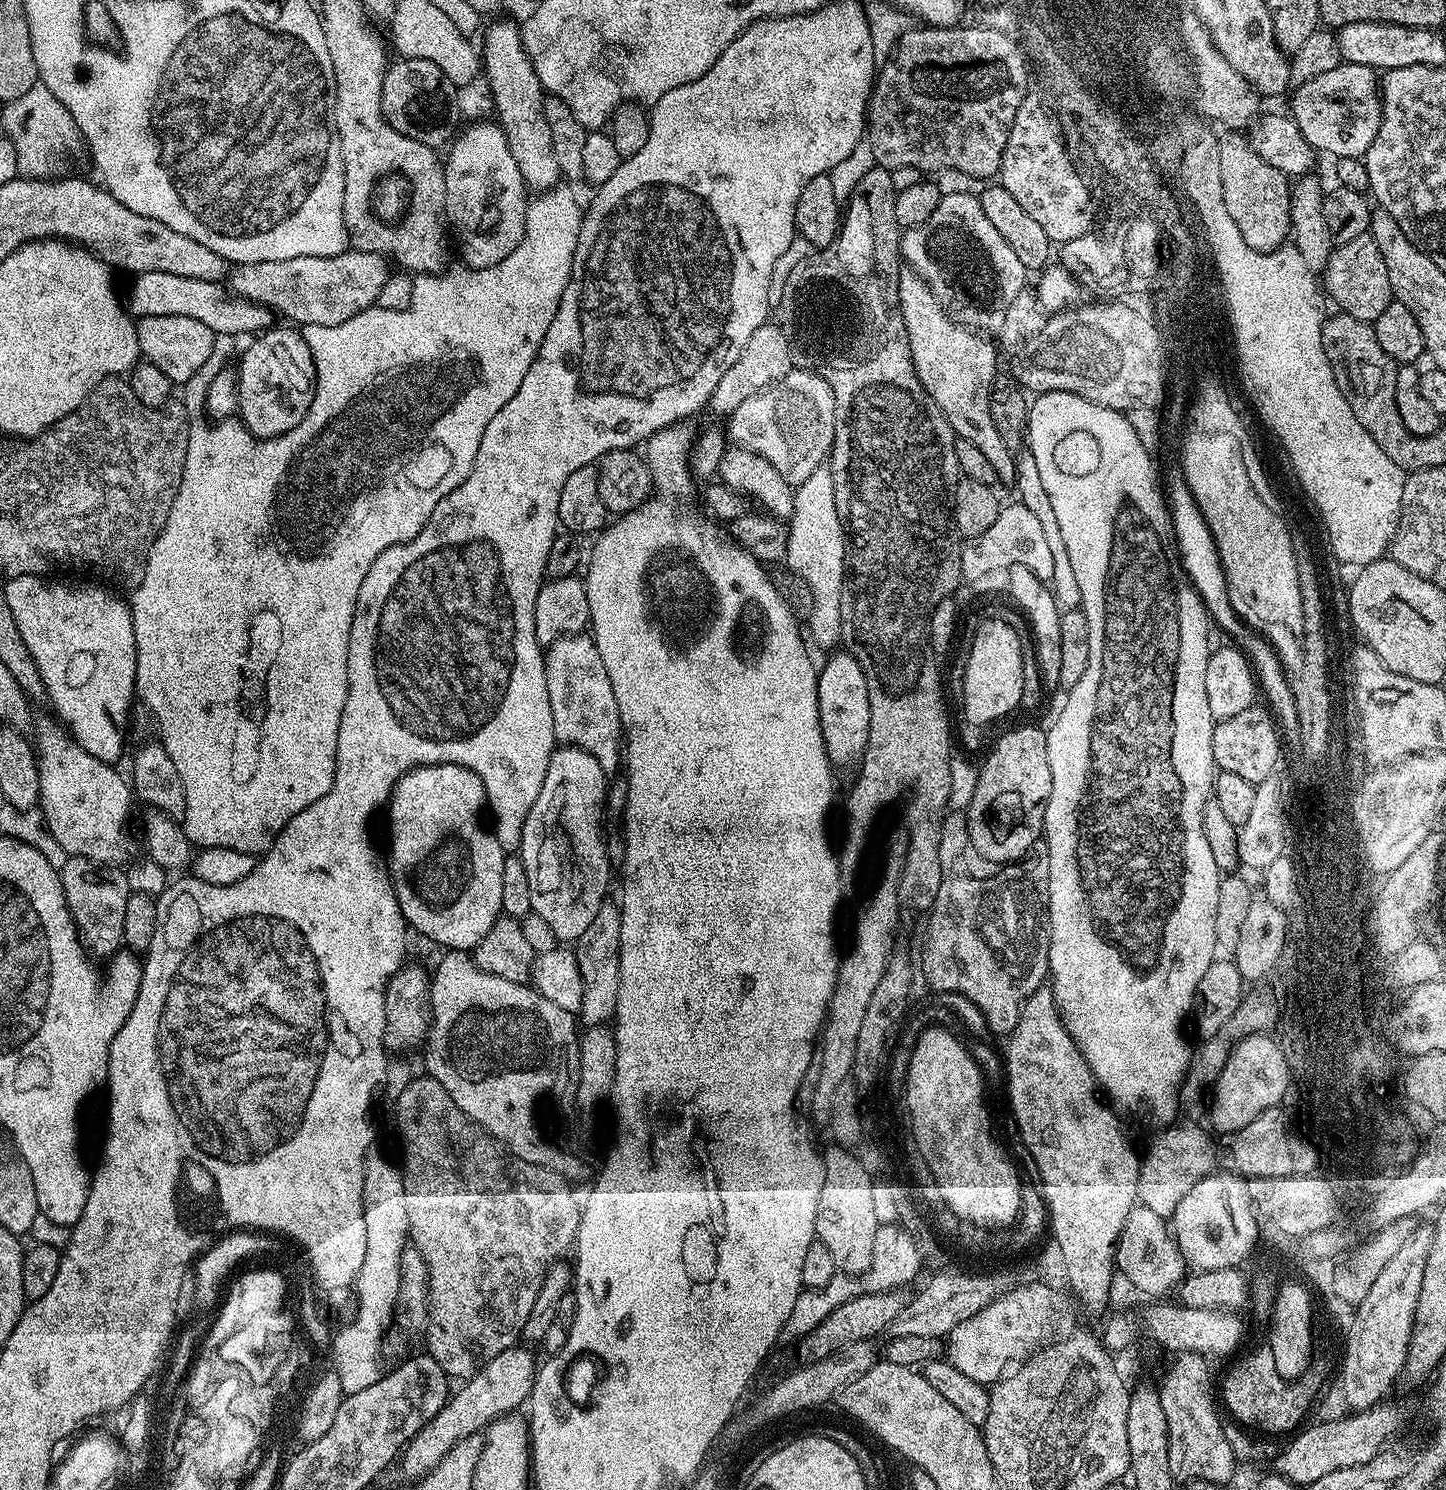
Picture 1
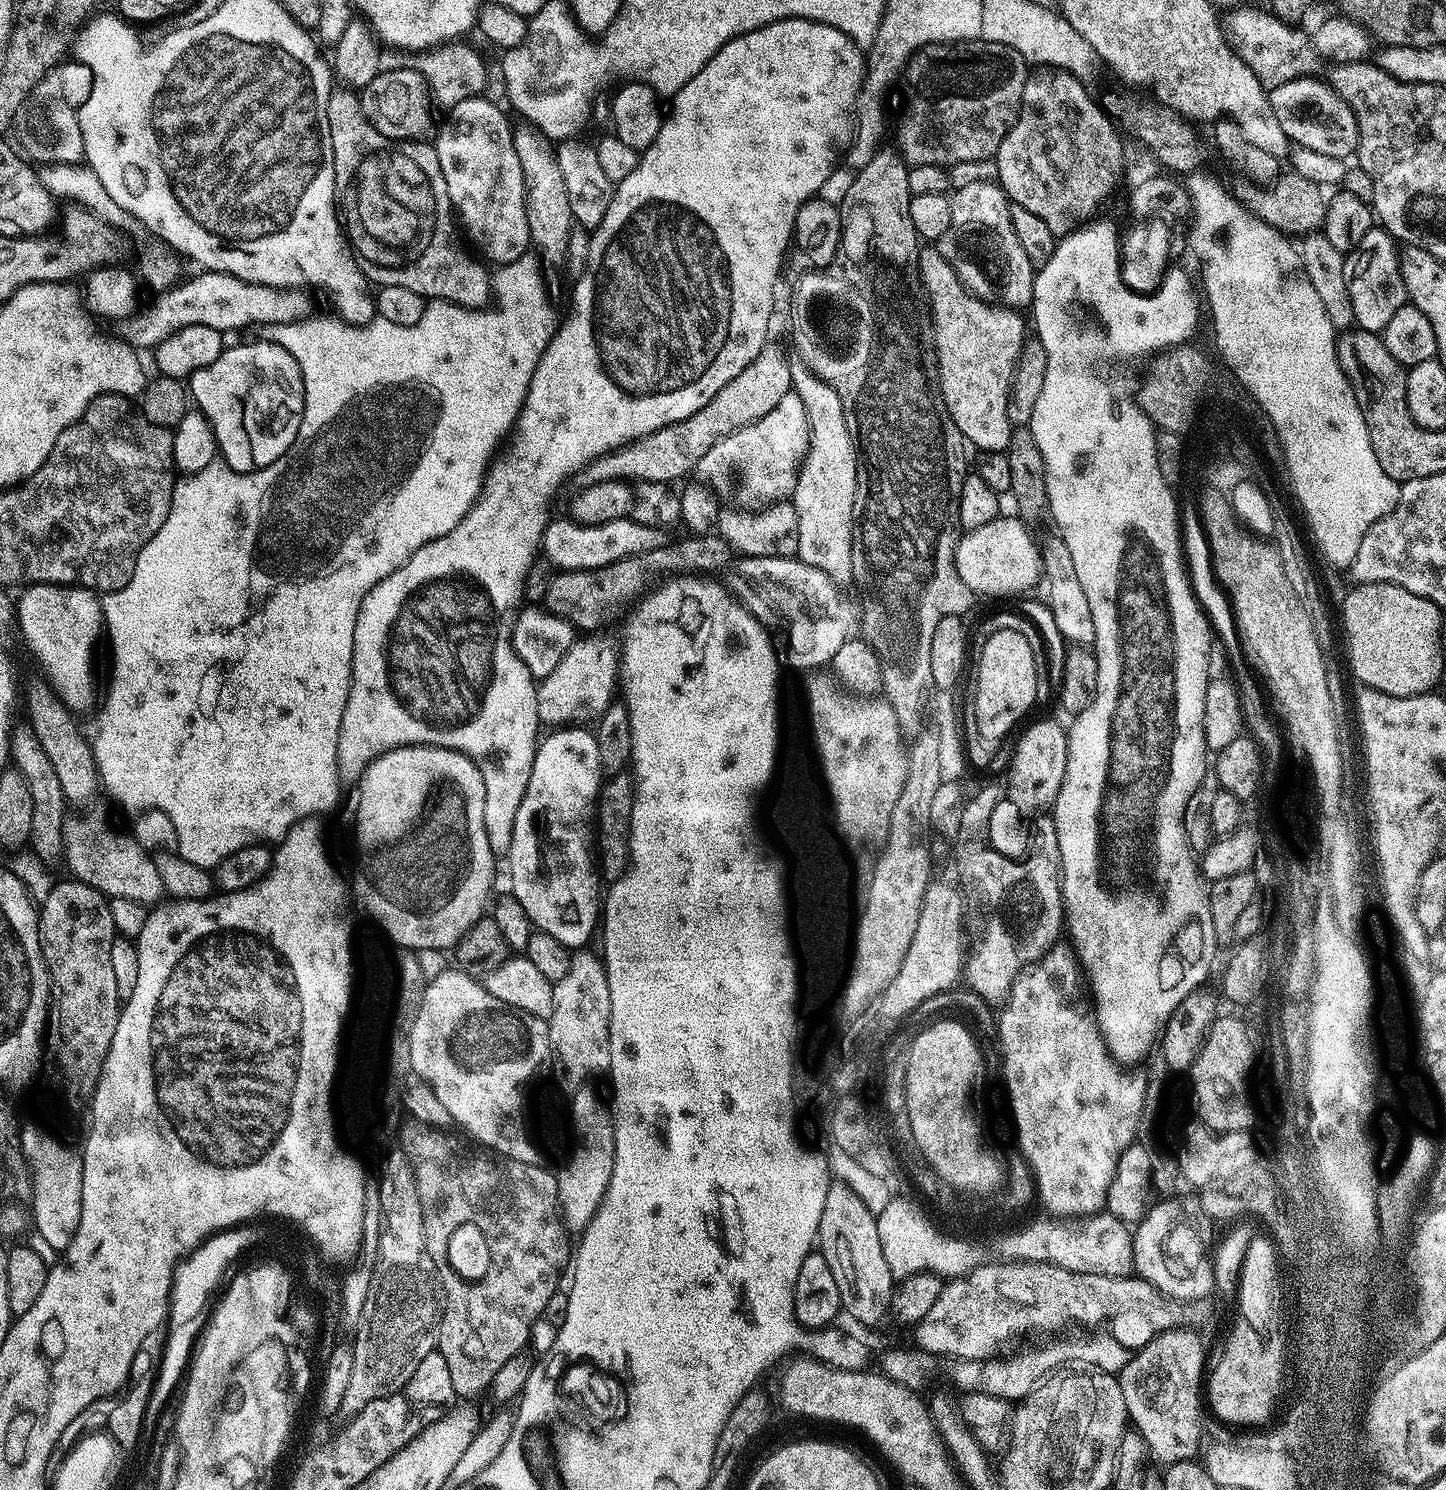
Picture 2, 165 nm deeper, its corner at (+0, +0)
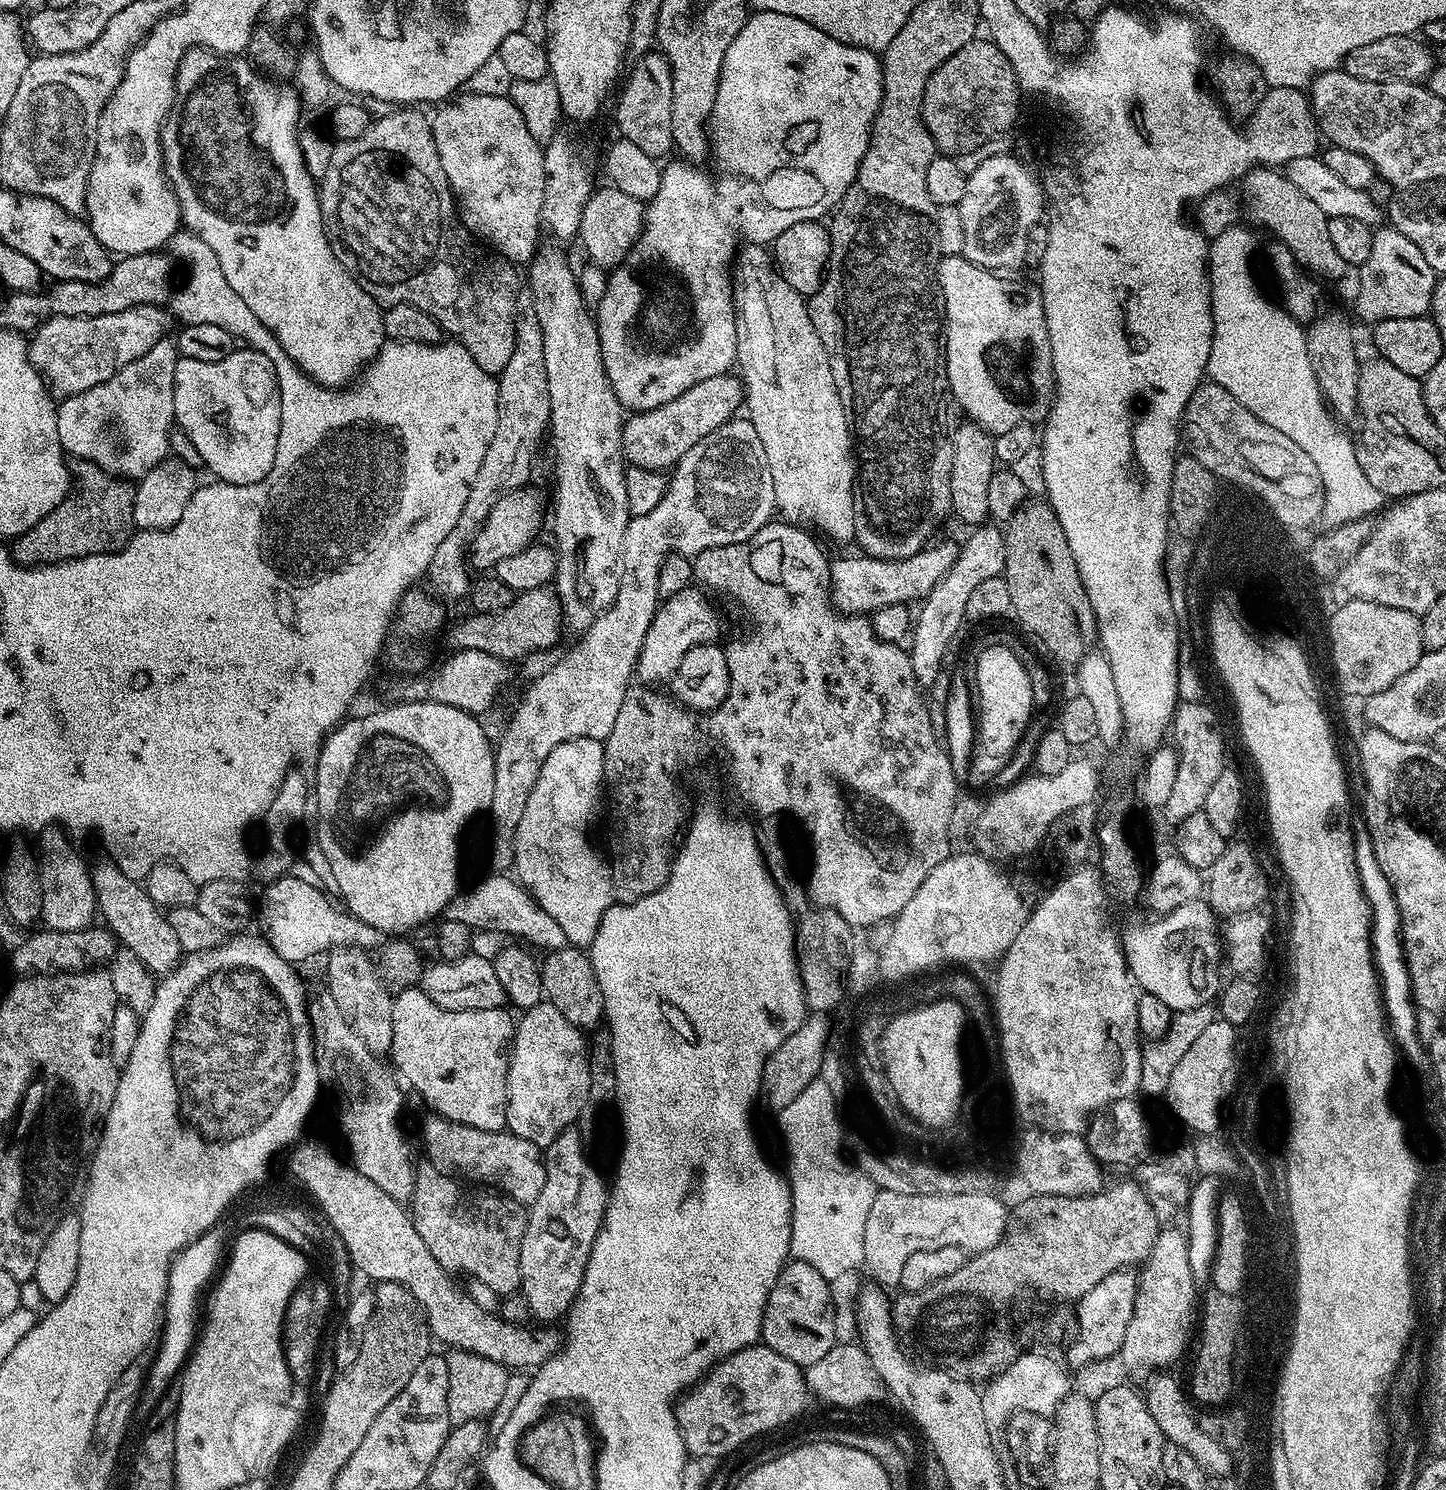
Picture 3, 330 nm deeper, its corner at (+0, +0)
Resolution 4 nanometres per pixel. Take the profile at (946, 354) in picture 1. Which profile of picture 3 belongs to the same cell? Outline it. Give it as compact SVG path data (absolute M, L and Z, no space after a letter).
M964 255L940 256L936 277L944 310L944 356L948 367L948 390L951 399L973 424L982 426L993 437L1006 434L1020 424L1043 425L1056 396L1054 362L1050 330L1046 330L1046 310L1035 283L1015 280L1015 275L1001 274L970 262Z

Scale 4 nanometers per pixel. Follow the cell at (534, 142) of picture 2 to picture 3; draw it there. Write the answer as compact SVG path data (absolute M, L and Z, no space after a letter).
M541 247L536 255L532 257L530 265L527 267L528 280L526 276L527 289L532 294L532 301L535 302L535 309L538 310L538 322L542 325L542 343L546 353L546 382L550 386L550 440L552 436L552 452L556 455L556 510L550 514L550 528L556 535L554 549L556 558L556 573L554 577L554 591L560 600L563 612L563 623L568 624L576 631L576 634L587 632L588 627L596 621L601 614L614 602L618 594L618 586L622 578L620 569L624 554L624 535L626 526L630 519L628 503L626 502L626 474L624 469L626 461L624 458L624 447L622 446L622 429L626 419L626 409L621 404L620 399L614 394L614 386L610 386L610 378L604 369L602 362L602 350L600 349L600 329L596 327L596 318L593 309L588 307L588 301L582 298L582 290L579 288L577 280L577 269L568 265L568 260L556 248Z

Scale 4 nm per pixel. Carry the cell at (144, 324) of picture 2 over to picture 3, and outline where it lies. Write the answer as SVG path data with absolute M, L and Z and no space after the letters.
M143 304L118 314L97 316L50 316L31 333L28 361L44 377L57 397L74 398L100 384L106 384L118 370L142 358L158 341L165 339L174 325L174 316L167 307Z

